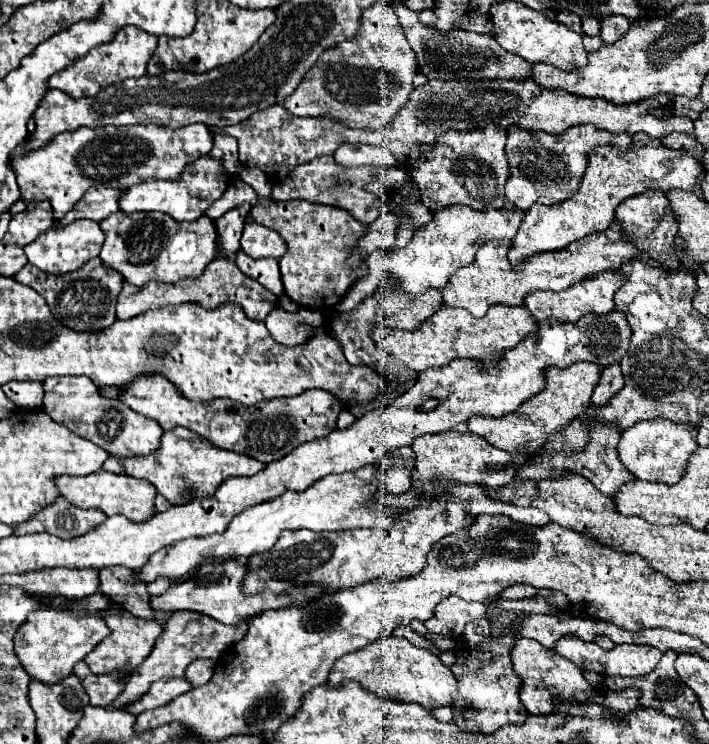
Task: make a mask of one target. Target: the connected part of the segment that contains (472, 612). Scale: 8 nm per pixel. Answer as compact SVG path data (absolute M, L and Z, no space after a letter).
M456 595L440 601L436 607L436 617L428 619L424 625L432 633L442 633L446 637L458 639L464 633L464 625L486 615L486 605L468 603Z

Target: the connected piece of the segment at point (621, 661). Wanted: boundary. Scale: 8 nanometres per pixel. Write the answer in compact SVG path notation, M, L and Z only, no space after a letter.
M568 635L556 641L556 653L570 659L584 671L596 671L602 675L620 675L620 677L642 677L650 673L662 657L662 653L656 647L648 647L648 645L616 645L612 651L604 651L596 643L586 645L584 641L578 641L576 637L568 637Z

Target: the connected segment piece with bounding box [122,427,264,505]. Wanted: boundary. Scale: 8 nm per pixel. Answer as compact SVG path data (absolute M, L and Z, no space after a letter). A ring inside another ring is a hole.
M176 427L170 433L162 435L160 449L148 457L132 457L132 459L122 459L126 473L136 477L136 479L146 479L152 483L158 493L162 493L172 505L184 505L192 499L204 499L210 497L212 491L218 489L218 485L228 479L228 477L238 477L238 475L254 475L260 469L264 469L264 463L242 455L234 451L224 451L216 445L212 445L208 439L192 433L190 429ZM184 491L190 491L188 497L180 495Z

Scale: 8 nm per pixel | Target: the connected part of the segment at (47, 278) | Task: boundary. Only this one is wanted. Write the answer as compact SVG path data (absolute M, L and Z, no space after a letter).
M92 259L84 263L80 269L60 277L52 277L50 273L40 273L40 269L34 269L32 265L24 265L14 279L38 291L46 299L52 315L70 329L100 331L116 321L116 297L120 293L124 279L116 271L106 269L100 263L100 259Z

